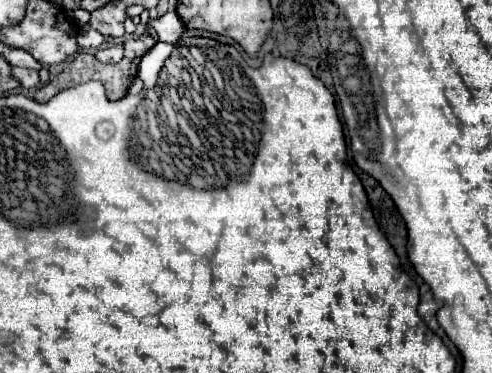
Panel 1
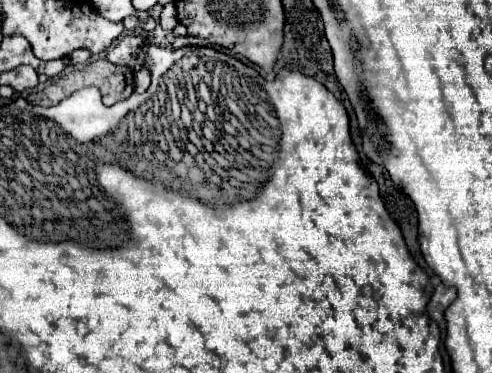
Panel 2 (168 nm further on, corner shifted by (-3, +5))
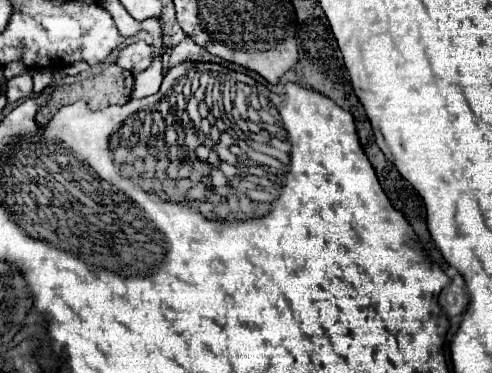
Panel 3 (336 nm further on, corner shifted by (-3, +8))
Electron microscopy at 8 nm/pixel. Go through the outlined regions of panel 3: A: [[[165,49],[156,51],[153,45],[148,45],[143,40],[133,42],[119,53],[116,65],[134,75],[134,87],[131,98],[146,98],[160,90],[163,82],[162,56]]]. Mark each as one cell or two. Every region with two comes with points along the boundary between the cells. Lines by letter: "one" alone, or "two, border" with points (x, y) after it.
A: two, border (160, 57), (158, 55), (146, 69), (134, 75)

